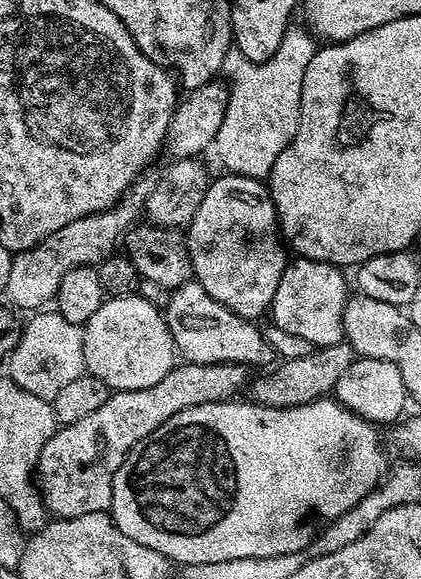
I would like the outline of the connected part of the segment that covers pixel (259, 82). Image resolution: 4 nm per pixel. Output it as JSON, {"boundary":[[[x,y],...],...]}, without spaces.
{"boundary":[[[305,28],[302,29],[287,29],[272,59],[257,63],[242,59],[239,65],[229,66],[234,82],[229,82],[230,99],[224,123],[220,125],[212,146],[227,174],[269,178],[276,159],[280,159],[288,143],[292,143],[300,123],[304,71],[308,71],[308,63],[312,63],[312,55],[316,51],[315,38]]]}

